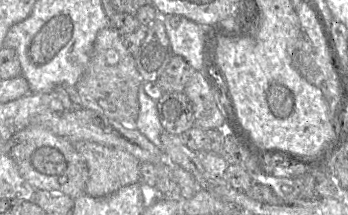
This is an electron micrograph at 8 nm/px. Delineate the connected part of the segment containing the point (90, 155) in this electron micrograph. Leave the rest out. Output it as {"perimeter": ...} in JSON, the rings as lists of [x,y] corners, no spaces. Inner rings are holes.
{"perimeter":[[[90,141],[72,142],[88,167],[88,180],[84,193],[92,197],[104,197],[119,188],[140,182],[141,162],[127,151]]]}

